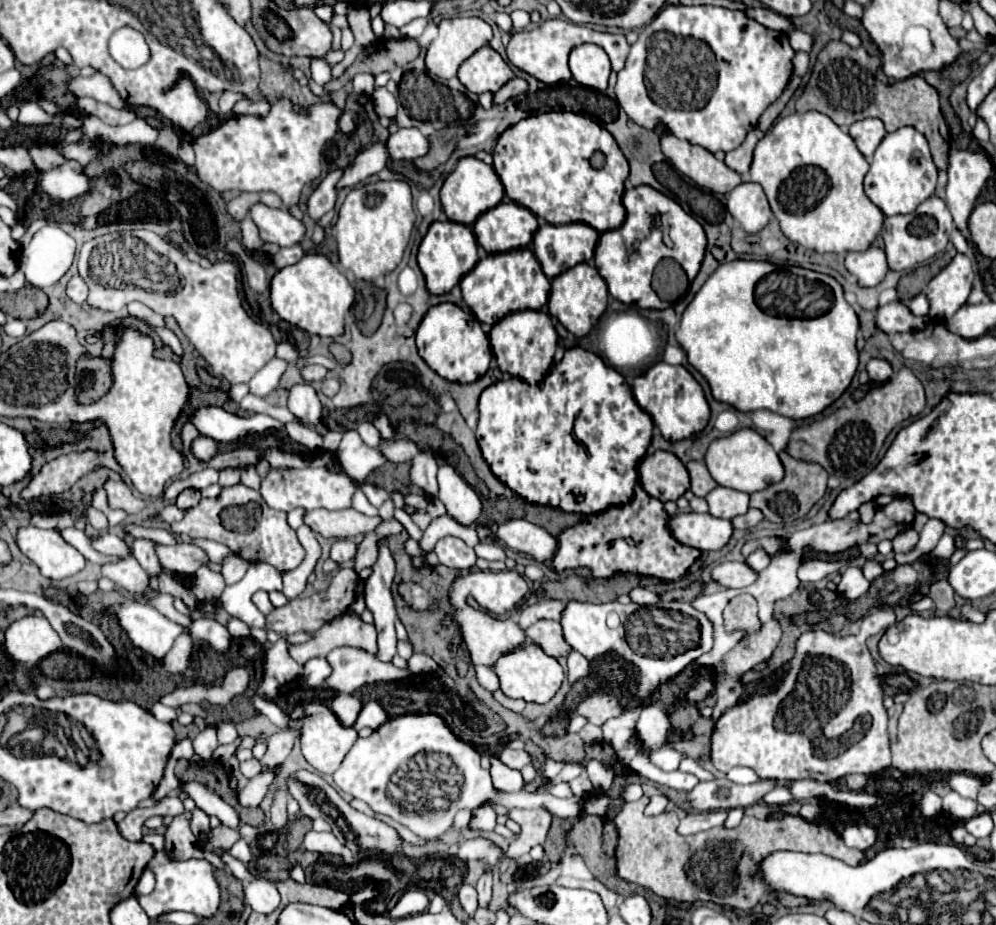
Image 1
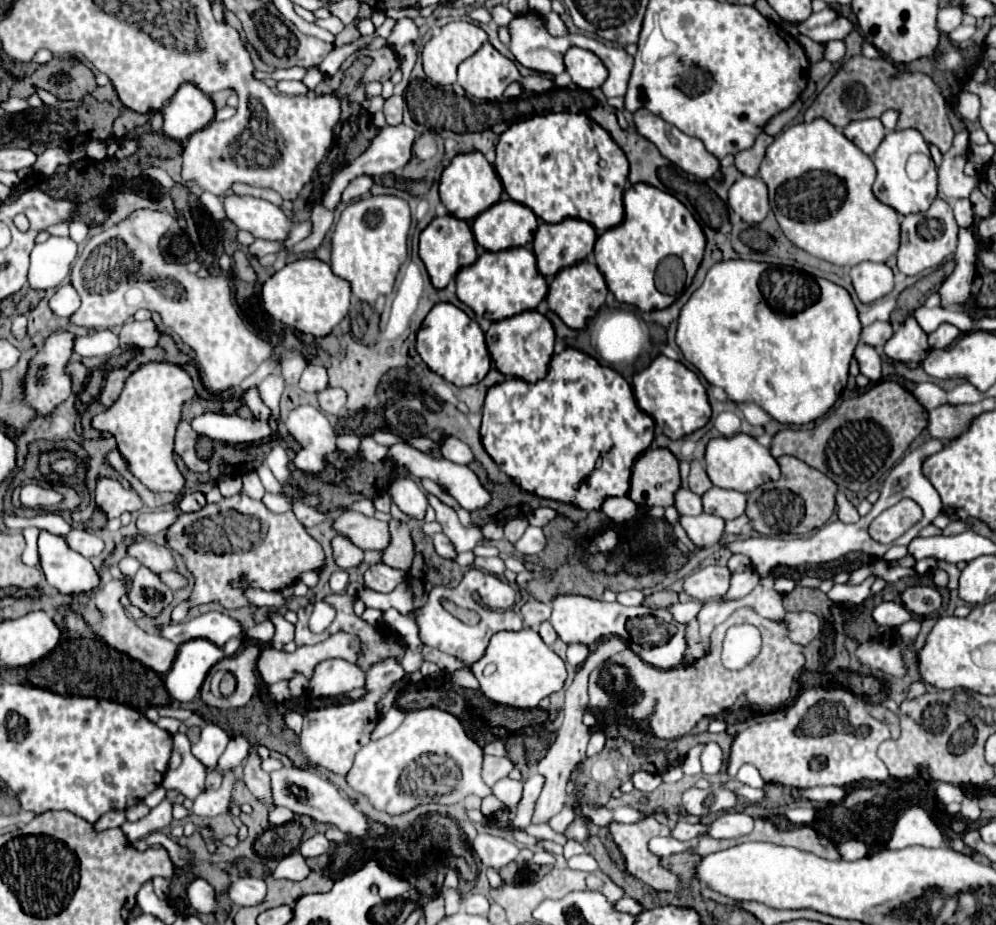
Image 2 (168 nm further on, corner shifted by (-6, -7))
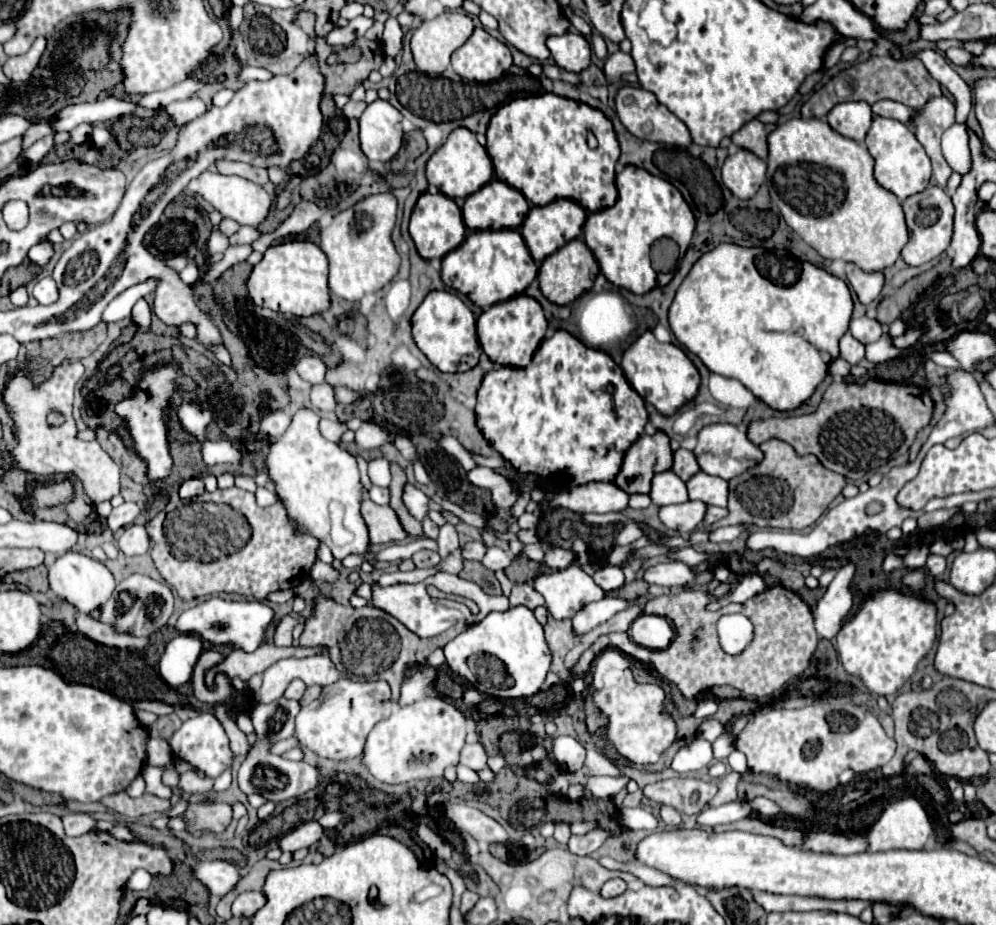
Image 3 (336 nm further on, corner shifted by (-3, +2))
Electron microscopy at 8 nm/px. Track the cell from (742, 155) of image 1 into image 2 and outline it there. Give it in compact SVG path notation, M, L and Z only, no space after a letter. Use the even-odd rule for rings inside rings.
M761 132L761 134L757 136L757 142L755 142L753 148L741 150L741 152L735 156L735 168L737 168L741 174L745 174L745 176L757 176L759 164L761 164L763 156L765 156L765 150L767 150L767 146L769 146L771 142L773 142L773 138L767 136L765 132Z

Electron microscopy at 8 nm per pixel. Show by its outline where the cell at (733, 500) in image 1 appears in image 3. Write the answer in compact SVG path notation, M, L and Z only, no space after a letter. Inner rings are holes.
M698 471L696 477L690 477L688 483L688 497L698 499L706 505L726 507L728 503L728 483L720 477L712 477L704 471Z

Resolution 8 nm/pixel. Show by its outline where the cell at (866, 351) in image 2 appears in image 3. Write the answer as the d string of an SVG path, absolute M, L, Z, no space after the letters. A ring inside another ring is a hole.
M844 333L844 337L840 339L840 357L846 359L850 365L856 365L860 359L864 359L864 345L850 333Z

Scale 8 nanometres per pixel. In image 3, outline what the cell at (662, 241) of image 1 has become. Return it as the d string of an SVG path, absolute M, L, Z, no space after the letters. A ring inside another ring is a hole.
M626 165L616 175L616 189L618 199L612 207L588 213L582 227L582 239L588 249L592 249L600 271L612 285L638 295L648 293L650 289L658 287L656 271L648 259L650 245L660 237L670 237L680 245L683 256L690 245L696 221L682 193L672 183L650 175L646 169Z

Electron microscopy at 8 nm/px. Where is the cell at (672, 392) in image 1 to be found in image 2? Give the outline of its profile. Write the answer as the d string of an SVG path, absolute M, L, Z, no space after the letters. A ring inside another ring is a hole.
M663 354L633 376L633 390L639 408L647 412L663 430L663 434L671 440L681 440L683 436L703 428L711 418L707 392L705 386L699 382L697 374L683 366L681 362L669 360Z

